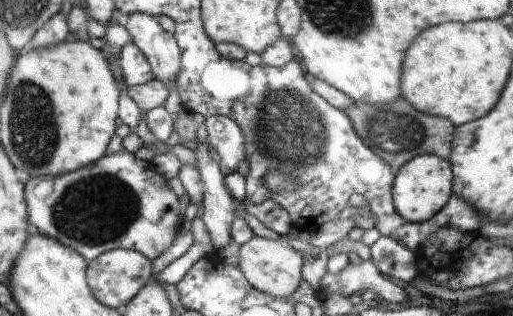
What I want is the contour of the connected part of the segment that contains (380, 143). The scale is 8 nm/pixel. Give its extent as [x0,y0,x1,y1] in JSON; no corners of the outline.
[345,98,456,175]

